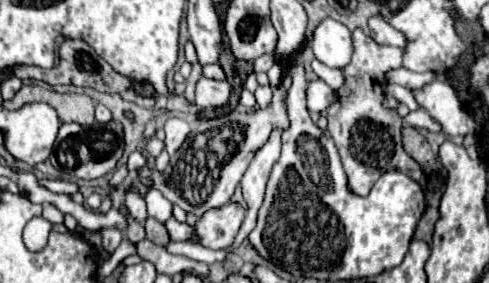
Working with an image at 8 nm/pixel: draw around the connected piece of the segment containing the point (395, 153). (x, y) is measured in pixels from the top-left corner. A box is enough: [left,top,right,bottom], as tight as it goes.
[325,28,423,196]

